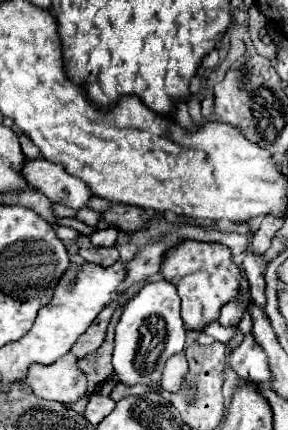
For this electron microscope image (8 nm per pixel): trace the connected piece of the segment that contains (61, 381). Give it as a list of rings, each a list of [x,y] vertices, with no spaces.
[[[67,353],[55,364],[35,364],[27,372],[31,390],[45,400],[57,400],[65,404],[73,404],[87,394],[87,376],[77,368],[77,358]]]

